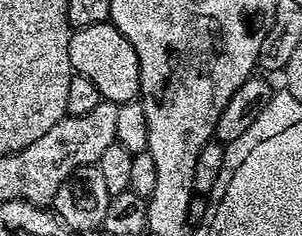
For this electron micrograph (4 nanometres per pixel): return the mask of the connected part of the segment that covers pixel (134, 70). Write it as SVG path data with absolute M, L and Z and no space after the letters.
M104 21L103 23L91 23L91 27L73 29L69 34L69 54L74 74L91 79L91 83L95 83L95 87L99 87L99 95L102 99L111 101L116 106L138 100L141 91L139 55L135 55L135 47L131 47L131 43L127 43L125 36L112 23Z

